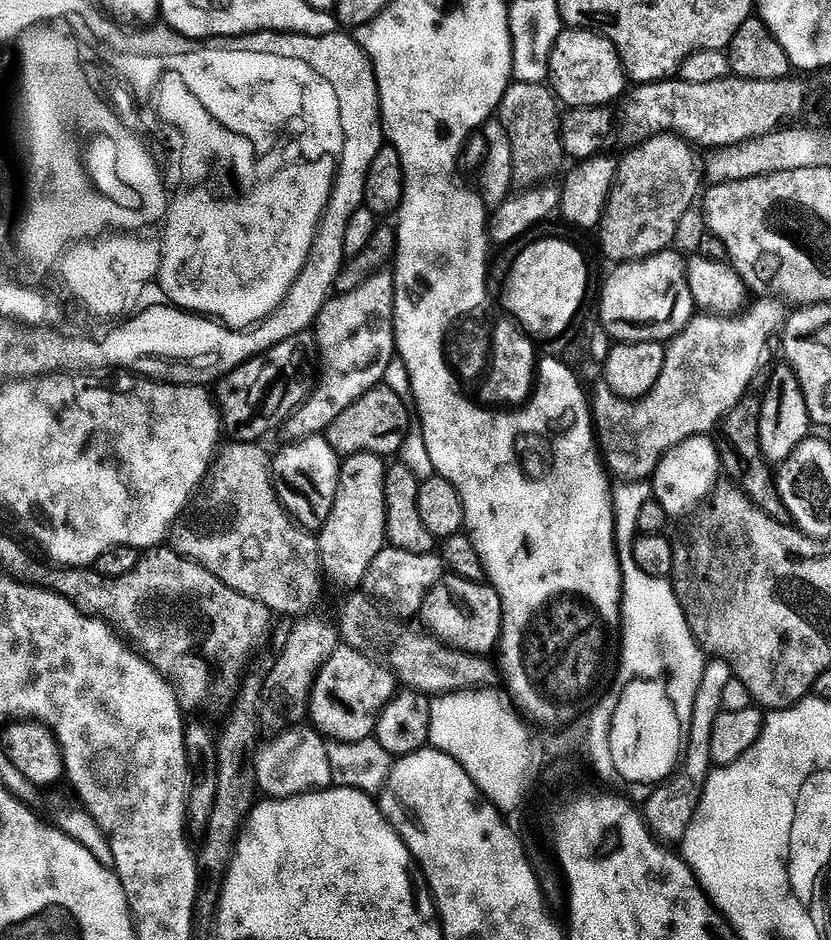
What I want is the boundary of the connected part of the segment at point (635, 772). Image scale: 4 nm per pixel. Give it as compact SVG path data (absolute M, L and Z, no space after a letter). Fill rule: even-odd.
M652 684L650 690L648 696L620 698L611 727L612 754L621 781L642 786L667 781L675 773L683 753L678 748L678 724L676 720L670 722L670 716L666 716L670 714L670 706L664 692L660 692L664 688Z

